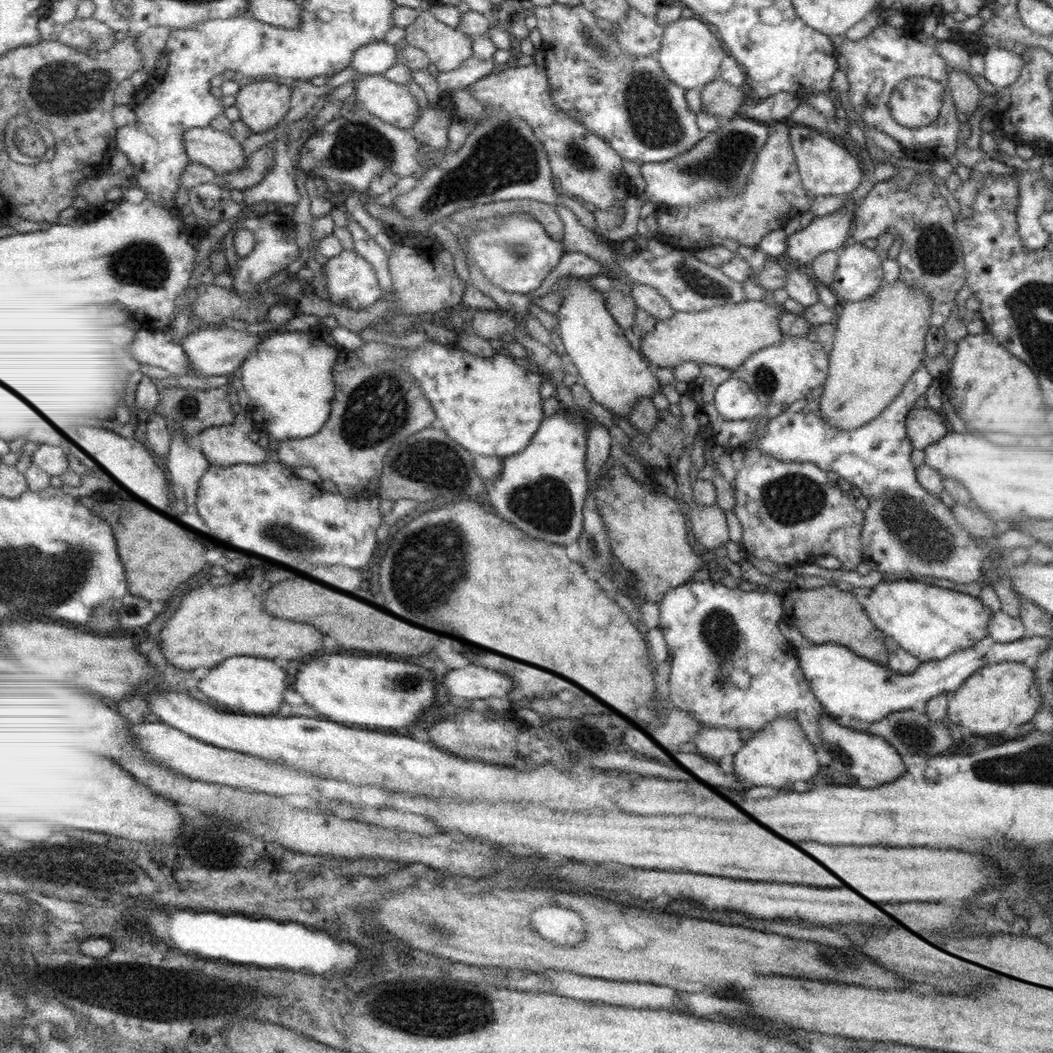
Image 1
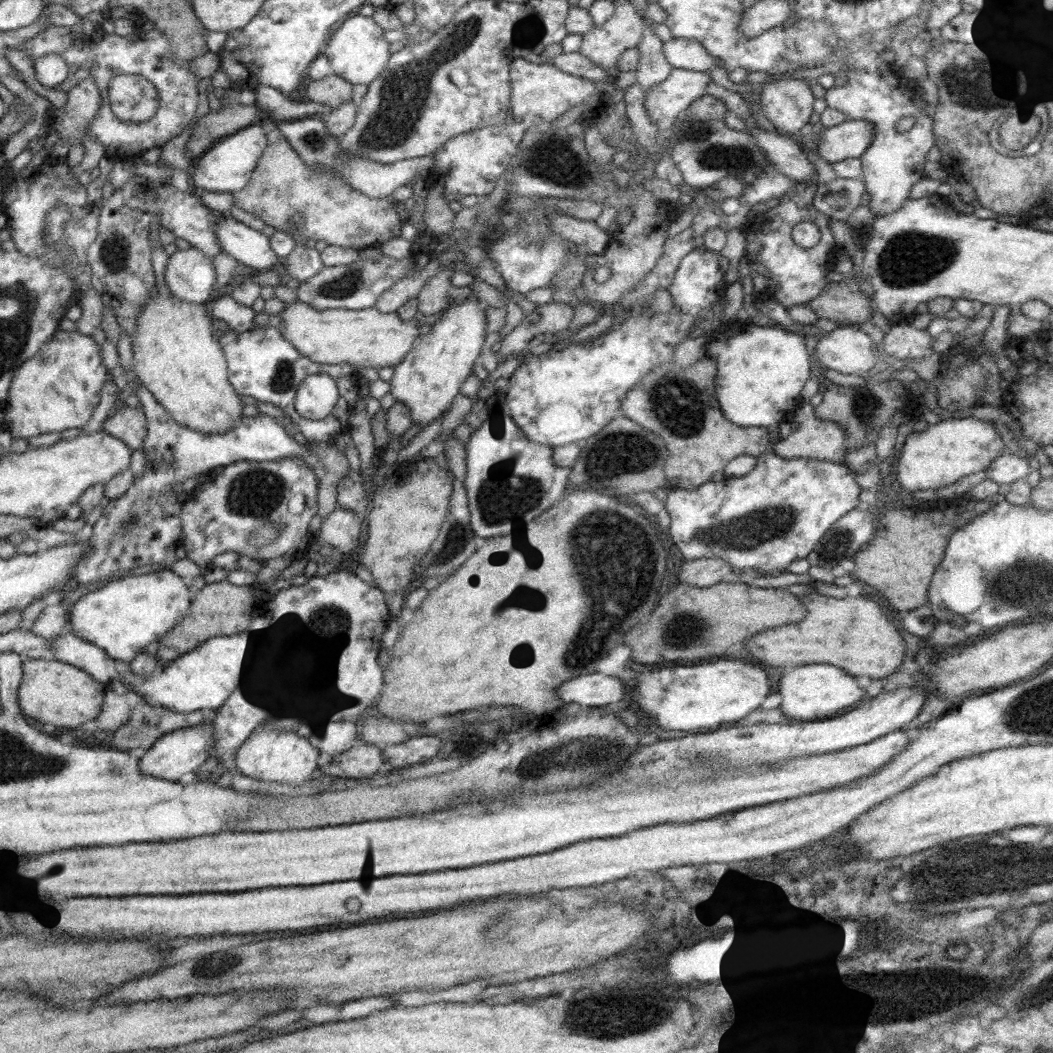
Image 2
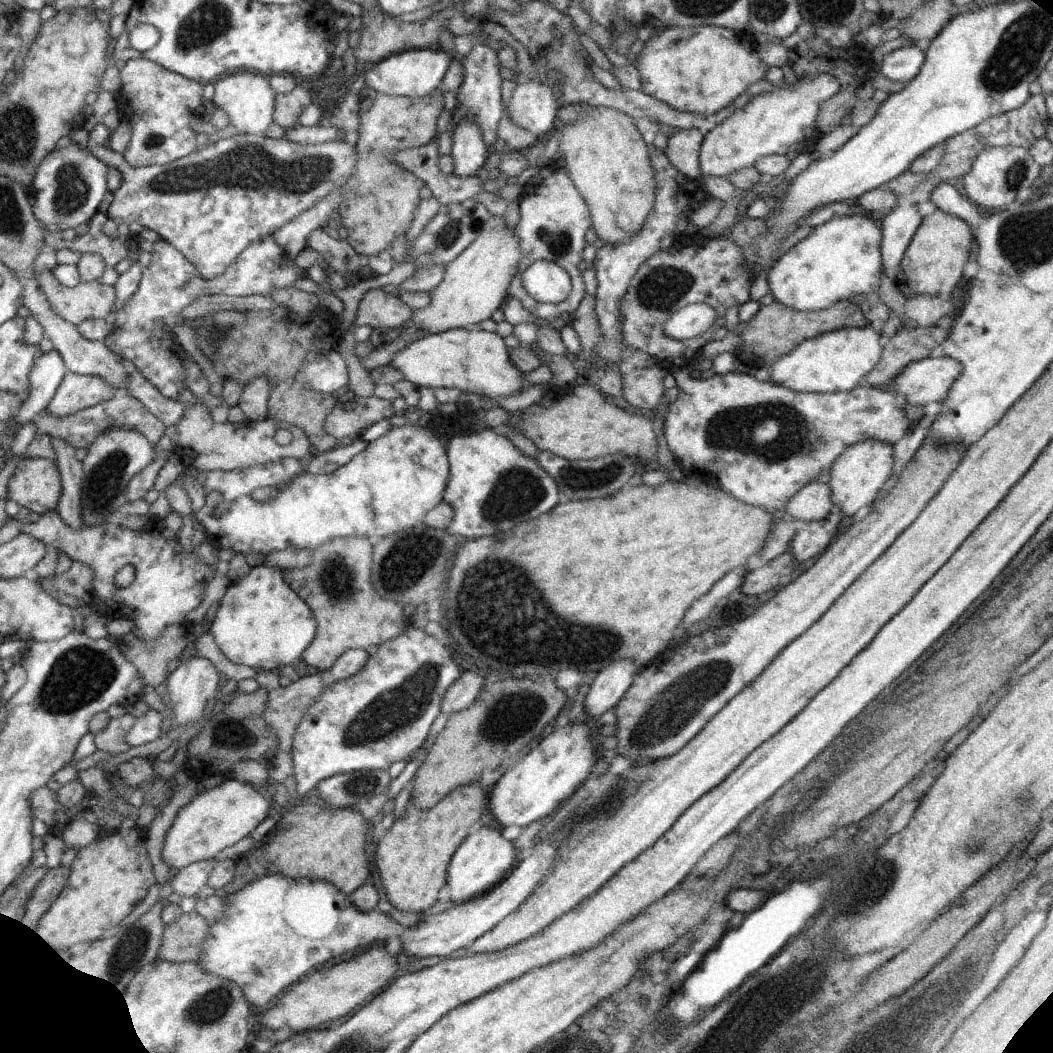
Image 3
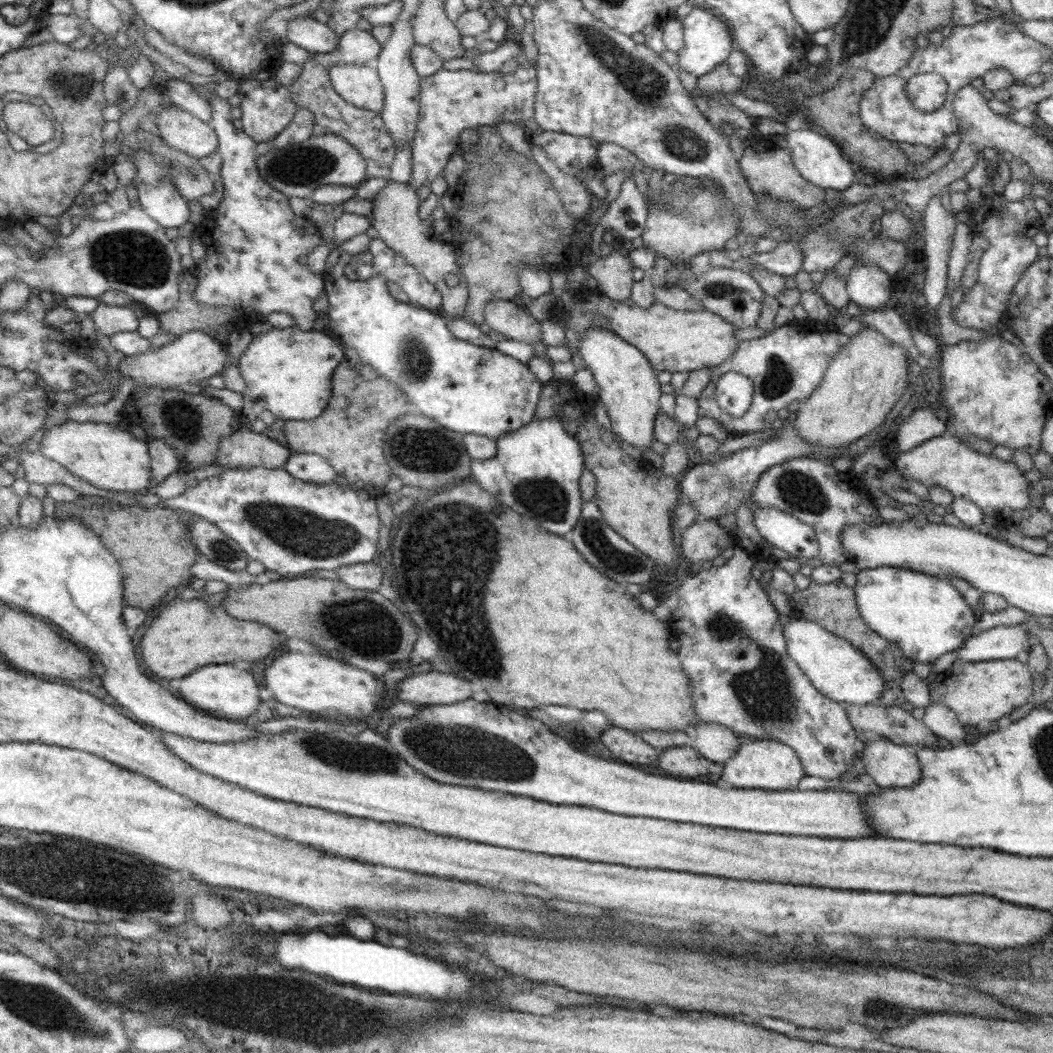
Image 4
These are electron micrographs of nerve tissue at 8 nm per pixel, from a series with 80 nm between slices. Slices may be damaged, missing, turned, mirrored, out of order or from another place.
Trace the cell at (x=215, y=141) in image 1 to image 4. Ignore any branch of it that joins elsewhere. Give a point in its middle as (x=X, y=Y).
(x=184, y=131)

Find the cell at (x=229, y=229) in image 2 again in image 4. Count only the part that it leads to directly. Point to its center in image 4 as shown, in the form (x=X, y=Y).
(x=786, y=260)

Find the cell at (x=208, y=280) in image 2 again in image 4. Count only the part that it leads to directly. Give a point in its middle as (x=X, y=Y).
(x=869, y=287)

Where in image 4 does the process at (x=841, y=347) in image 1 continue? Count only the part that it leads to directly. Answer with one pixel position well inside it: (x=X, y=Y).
(x=866, y=377)

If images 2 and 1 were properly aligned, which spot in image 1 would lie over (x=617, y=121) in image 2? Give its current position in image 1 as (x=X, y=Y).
(x=434, y=124)

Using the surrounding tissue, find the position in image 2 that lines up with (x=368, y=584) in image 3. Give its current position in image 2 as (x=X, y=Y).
(x=667, y=434)

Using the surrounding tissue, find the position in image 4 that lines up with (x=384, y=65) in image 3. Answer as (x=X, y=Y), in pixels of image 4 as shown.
(x=810, y=136)

